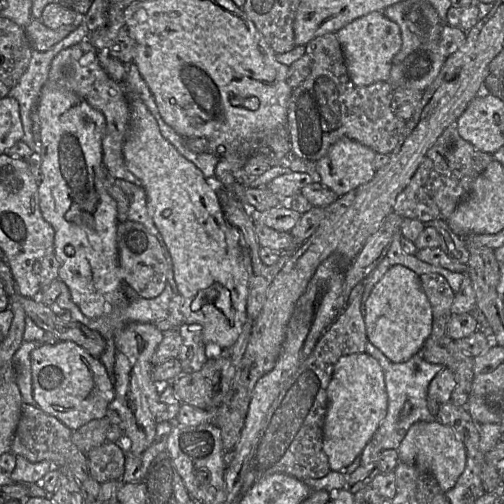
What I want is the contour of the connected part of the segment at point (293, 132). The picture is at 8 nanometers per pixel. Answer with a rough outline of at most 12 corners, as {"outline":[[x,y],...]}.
{"outline":[[335,33],[306,44],[288,106],[294,156],[343,137],[390,154],[406,122],[390,83],[356,86]]}

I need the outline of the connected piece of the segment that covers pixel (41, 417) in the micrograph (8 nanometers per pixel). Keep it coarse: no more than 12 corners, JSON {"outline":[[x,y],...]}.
{"outline":[[22,403],[10,452],[68,467],[82,484],[88,459],[73,430]]}

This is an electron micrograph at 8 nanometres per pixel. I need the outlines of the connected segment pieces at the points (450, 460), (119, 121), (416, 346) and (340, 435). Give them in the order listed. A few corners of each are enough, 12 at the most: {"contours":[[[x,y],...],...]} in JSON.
{"contours":[[[439,420],[414,423],[399,461],[431,474],[444,493],[467,462],[462,440]],[[88,38],[61,50],[48,80],[103,113],[107,173],[140,185],[122,150],[130,124],[124,85]],[[392,266],[373,287],[366,335],[391,362],[432,330],[419,275]],[[341,357],[327,388],[330,470],[357,458],[386,417],[383,369]]]}

